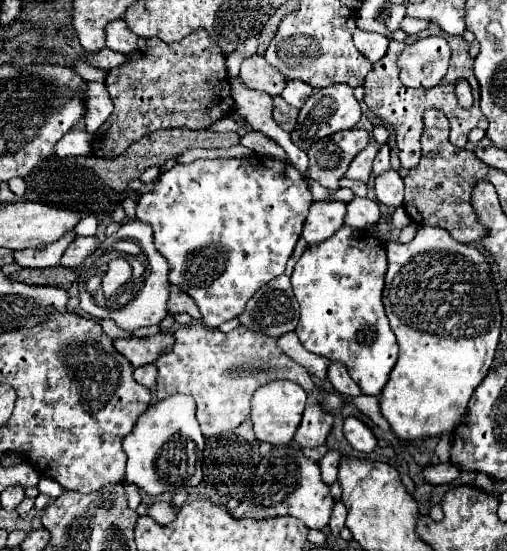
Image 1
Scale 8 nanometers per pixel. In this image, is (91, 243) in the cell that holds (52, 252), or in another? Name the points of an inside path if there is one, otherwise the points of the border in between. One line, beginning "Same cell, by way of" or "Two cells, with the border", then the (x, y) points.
Two cells, with the border (59, 265), (61, 255), (64, 254), (64, 252), (67, 250), (68, 244), (70, 244), (70, 242), (72, 242), (72, 240), (76, 238), (77, 235)

